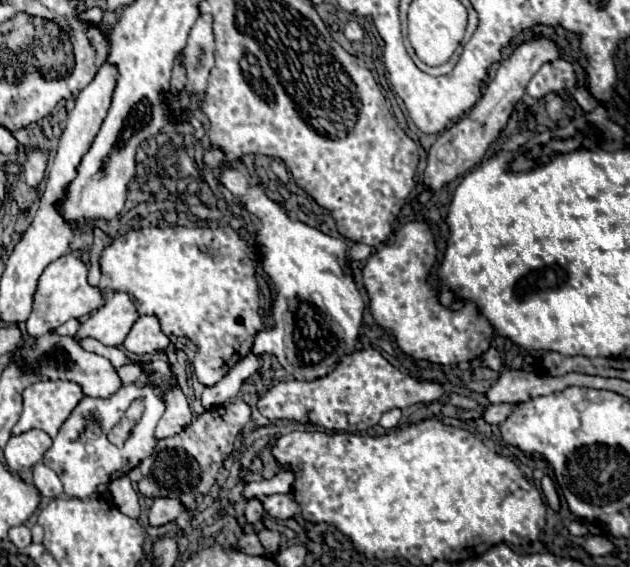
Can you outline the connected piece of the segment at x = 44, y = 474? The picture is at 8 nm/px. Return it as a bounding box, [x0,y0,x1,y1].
[32,462,64,498]

